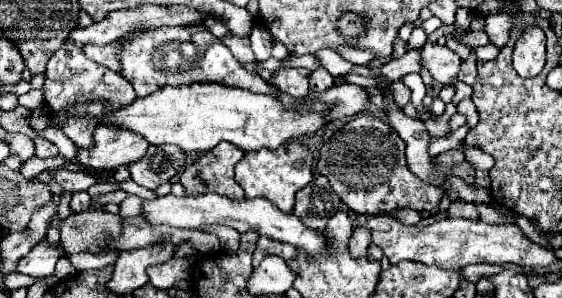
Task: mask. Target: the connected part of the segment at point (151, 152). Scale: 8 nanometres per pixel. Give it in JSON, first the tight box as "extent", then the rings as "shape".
{"extent":[129,145,187,189],"shape":[[[149,145],[145,157],[129,167],[131,179],[145,189],[157,189],[161,183],[171,181],[185,161],[187,153],[175,145]]]}

